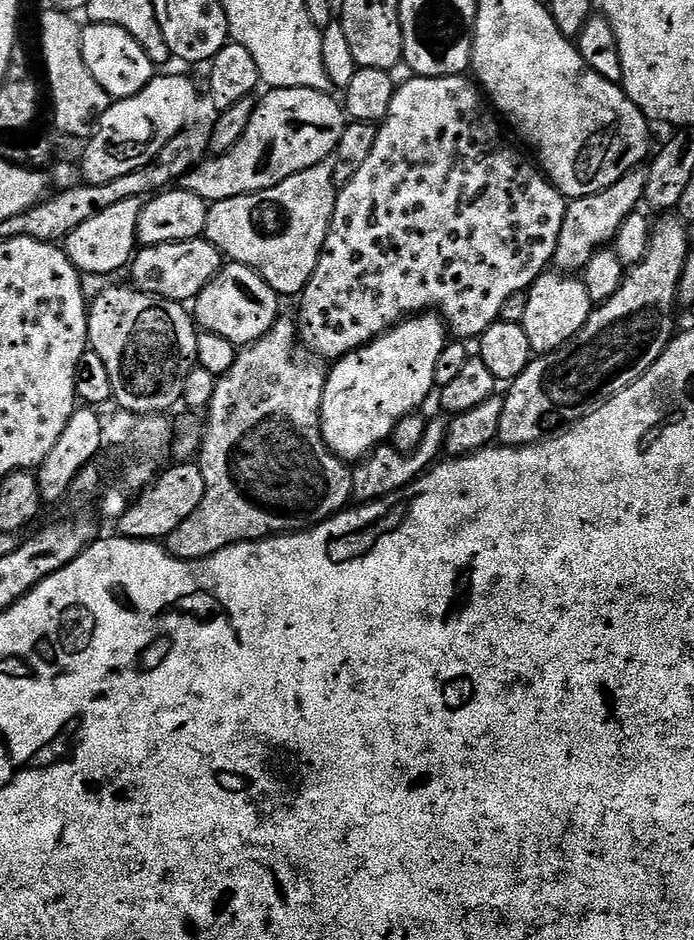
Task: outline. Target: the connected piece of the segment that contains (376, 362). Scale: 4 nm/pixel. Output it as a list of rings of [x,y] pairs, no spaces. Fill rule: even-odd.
[[[413,314],[400,321],[394,328],[371,340],[355,352],[347,352],[327,369],[324,393],[320,407],[320,429],[324,444],[334,455],[345,462],[361,460],[367,452],[385,443],[391,437],[394,426],[411,412],[423,409],[428,395],[433,395],[434,365],[446,343],[446,326],[436,314]]]

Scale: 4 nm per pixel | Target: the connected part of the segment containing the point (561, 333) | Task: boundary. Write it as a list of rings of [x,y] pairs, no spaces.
[[[556,270],[545,271],[532,283],[527,294],[526,314],[522,323],[526,338],[530,338],[530,346],[536,354],[553,352],[570,342],[570,338],[574,338],[574,334],[586,326],[586,318],[590,318],[594,307],[590,294],[586,294],[583,279]]]

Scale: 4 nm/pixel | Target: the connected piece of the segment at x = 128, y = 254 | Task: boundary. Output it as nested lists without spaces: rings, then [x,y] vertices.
[[[126,198],[126,202],[114,202],[110,210],[94,214],[94,218],[82,222],[78,230],[74,230],[64,239],[62,247],[68,253],[68,260],[78,273],[112,276],[119,268],[127,269],[131,265],[133,255],[138,248],[136,231],[141,207],[141,198]]]

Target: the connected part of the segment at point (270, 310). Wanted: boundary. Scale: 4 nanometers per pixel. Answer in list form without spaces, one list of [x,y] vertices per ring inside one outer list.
[[[228,262],[196,295],[194,319],[203,331],[218,334],[218,338],[226,338],[231,344],[247,346],[272,329],[281,315],[280,303],[278,293],[253,268]]]

